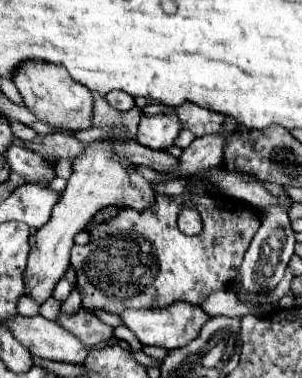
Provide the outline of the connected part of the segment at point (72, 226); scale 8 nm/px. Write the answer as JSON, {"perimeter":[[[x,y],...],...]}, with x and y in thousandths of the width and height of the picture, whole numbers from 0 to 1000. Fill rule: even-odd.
{"perimeter":[[[364,333],[364,349],[371,349],[364,360],[305,376],[305,386],[291,386],[291,397],[278,397],[265,418],[245,418],[219,503],[199,513],[199,529],[172,550],[166,582],[119,614],[119,651],[99,661],[79,741],[86,741],[86,778],[106,783],[126,804],[139,804],[152,788],[172,783],[179,757],[219,725],[232,704],[232,661],[245,651],[238,640],[245,624],[272,614],[331,556],[358,545],[391,545],[391,550],[424,545],[444,556],[477,556],[510,529],[510,503],[497,497],[497,481],[464,455],[450,455],[444,434],[430,434],[424,418],[397,418],[371,397],[371,376],[424,370],[417,344]]]}

